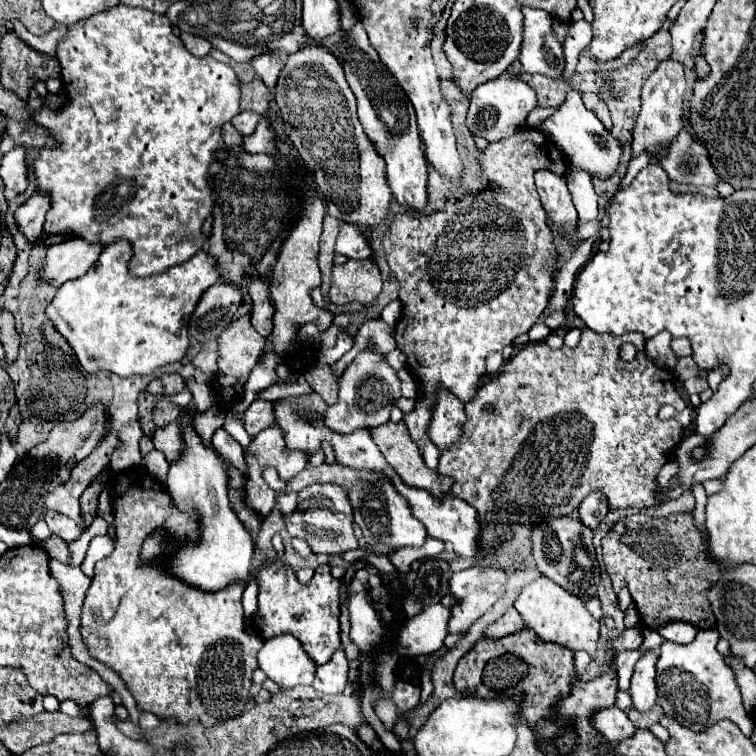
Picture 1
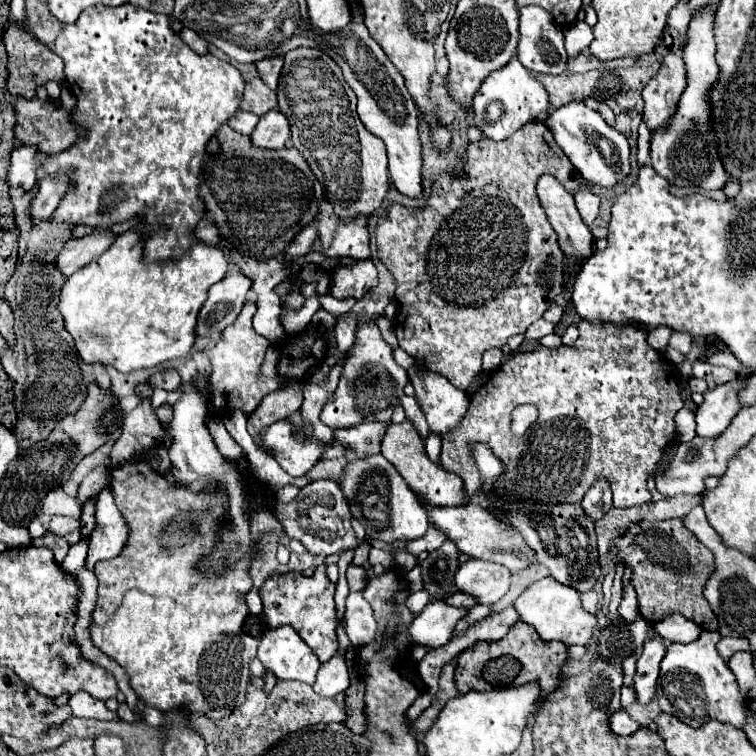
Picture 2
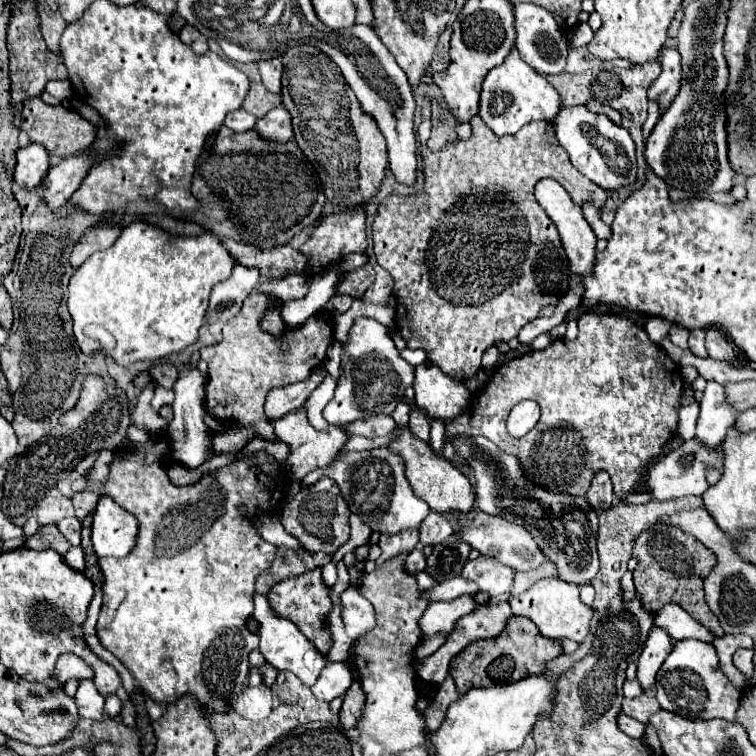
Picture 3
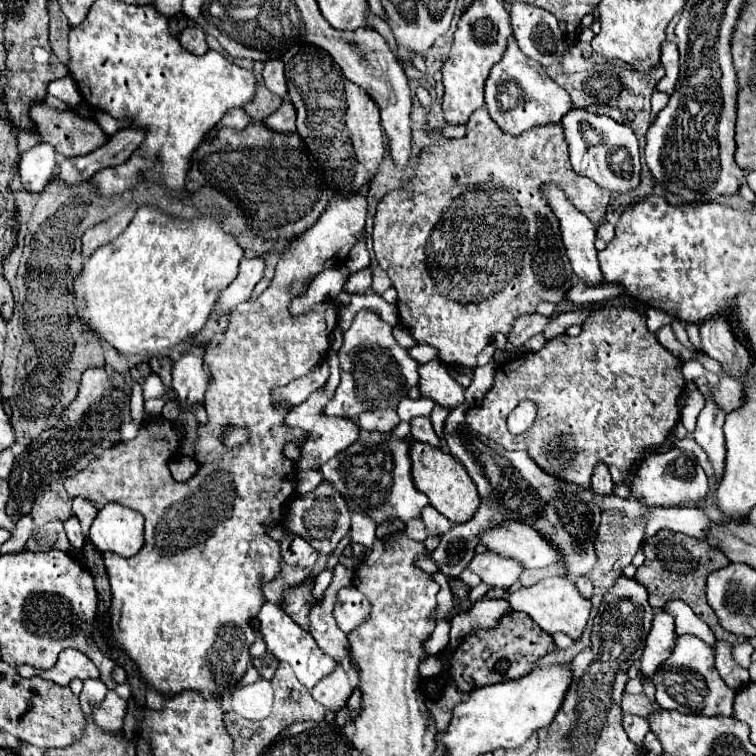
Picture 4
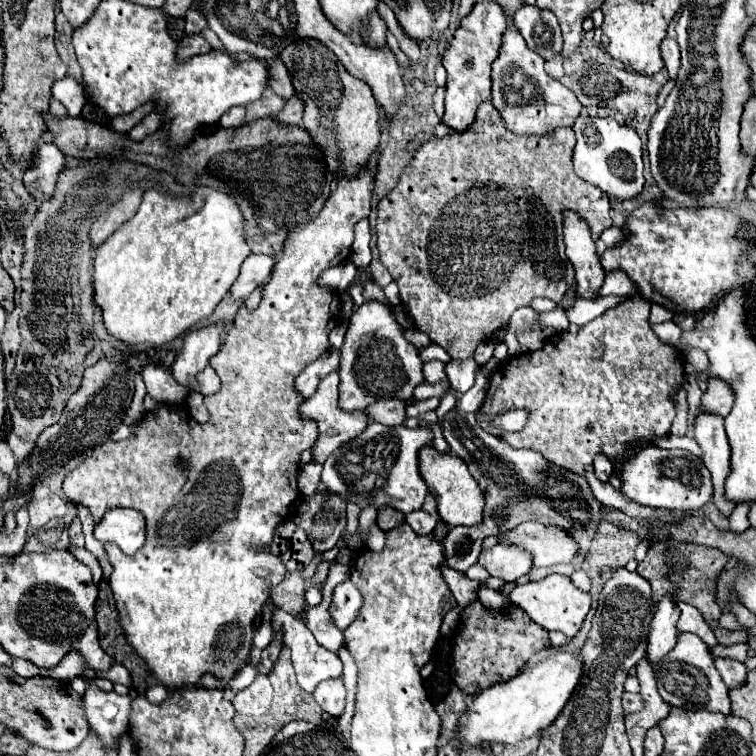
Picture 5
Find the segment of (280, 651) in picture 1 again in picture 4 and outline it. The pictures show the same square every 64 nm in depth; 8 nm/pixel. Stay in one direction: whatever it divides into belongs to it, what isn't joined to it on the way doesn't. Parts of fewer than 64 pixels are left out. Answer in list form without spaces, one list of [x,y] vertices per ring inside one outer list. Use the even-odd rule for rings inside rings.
[[[264,602],[264,606],[260,608],[260,632],[266,640],[266,646],[268,646],[268,652],[272,652],[278,660],[288,660],[290,666],[294,668],[294,674],[296,678],[300,680],[302,686],[306,686],[308,690],[312,690],[316,686],[318,680],[326,678],[326,674],[332,674],[332,670],[336,670],[338,662],[334,658],[330,658],[328,654],[324,654],[316,640],[312,638],[310,632],[302,630],[280,606],[272,604],[272,602]]]

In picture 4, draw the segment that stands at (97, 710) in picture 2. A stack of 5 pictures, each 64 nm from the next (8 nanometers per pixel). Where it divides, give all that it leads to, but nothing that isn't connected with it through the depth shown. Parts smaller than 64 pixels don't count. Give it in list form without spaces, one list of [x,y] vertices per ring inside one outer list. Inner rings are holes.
[[[100,678],[84,680],[84,690],[80,694],[80,702],[82,702],[82,708],[84,708],[86,716],[90,716],[92,708],[104,700],[106,692],[108,692],[108,688],[106,688],[106,684]]]

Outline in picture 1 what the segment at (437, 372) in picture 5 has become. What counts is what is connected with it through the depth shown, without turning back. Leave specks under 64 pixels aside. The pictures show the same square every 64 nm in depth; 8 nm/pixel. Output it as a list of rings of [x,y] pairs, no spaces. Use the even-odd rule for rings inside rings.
[[[438,390],[438,402],[434,402],[434,414],[430,420],[430,440],[446,450],[462,434],[462,424],[466,422],[464,404],[460,398],[454,398],[450,390]]]

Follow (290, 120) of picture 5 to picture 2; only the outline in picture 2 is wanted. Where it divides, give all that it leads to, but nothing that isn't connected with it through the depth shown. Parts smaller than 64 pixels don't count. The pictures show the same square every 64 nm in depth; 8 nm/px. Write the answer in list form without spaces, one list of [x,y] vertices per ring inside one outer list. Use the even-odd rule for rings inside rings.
[[[278,108],[264,114],[252,132],[252,144],[262,148],[280,150],[282,146],[286,146],[288,140],[290,140],[290,124],[288,118]]]

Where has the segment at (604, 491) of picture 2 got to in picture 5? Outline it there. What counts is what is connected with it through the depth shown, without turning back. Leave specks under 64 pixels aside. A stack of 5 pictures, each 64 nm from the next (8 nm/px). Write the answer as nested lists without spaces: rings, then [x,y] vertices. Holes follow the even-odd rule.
[[[598,454],[594,458],[594,470],[596,470],[596,476],[602,480],[602,482],[608,482],[610,474],[614,472],[614,464],[604,456],[604,454]]]

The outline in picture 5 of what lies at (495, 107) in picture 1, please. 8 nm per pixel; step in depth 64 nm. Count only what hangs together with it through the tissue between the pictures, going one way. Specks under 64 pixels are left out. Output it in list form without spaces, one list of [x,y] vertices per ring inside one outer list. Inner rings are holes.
[[[508,16],[508,30],[502,36],[498,58],[492,64],[492,102],[500,110],[506,128],[514,134],[542,136],[554,128],[572,126],[582,112],[576,94],[546,74],[544,58],[526,46],[526,40],[514,26],[512,16]]]

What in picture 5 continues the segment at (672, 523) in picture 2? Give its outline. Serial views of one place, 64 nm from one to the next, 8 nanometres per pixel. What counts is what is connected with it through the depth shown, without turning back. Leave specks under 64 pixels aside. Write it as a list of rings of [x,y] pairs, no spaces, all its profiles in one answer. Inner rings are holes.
[[[670,538],[670,540],[656,542],[650,546],[646,558],[642,562],[638,562],[638,574],[644,576],[652,584],[654,602],[658,602],[666,594],[672,594],[676,600],[696,606],[704,614],[704,620],[708,622],[708,626],[718,634],[716,636],[718,644],[732,646],[738,642],[746,642],[748,634],[724,630],[718,624],[718,618],[722,612],[720,612],[720,606],[714,602],[714,582],[726,562],[728,562],[728,556],[722,554],[722,550],[718,550],[718,548],[704,548],[698,544],[682,544],[682,542]]]

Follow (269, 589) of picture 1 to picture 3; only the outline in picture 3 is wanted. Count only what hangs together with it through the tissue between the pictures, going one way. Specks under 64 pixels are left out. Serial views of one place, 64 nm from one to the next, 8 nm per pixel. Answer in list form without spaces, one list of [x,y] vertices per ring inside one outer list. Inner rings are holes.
[[[316,568],[316,570],[308,570],[308,572],[302,574],[302,576],[288,578],[288,580],[284,580],[284,582],[276,584],[276,586],[272,588],[270,596],[268,596],[272,608],[274,608],[280,616],[292,620],[292,622],[300,628],[300,632],[302,632],[322,654],[328,654],[328,650],[330,650],[330,634],[324,630],[324,618],[326,618],[326,614],[328,614],[328,610],[330,610],[328,592],[330,592],[330,588],[324,586],[322,576],[320,576],[320,568]]]

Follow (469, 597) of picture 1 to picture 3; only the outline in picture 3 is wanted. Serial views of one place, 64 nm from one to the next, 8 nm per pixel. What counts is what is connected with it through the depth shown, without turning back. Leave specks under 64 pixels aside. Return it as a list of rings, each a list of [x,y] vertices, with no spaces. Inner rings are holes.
[[[480,556],[476,560],[468,560],[462,576],[468,580],[474,580],[480,588],[480,592],[488,592],[490,598],[498,598],[506,592],[510,592],[514,582],[514,568],[494,560]]]

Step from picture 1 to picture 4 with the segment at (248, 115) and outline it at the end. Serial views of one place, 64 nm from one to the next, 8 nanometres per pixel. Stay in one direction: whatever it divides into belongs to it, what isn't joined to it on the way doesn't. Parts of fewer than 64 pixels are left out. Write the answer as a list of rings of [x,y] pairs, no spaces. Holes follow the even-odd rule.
[[[232,108],[226,112],[226,116],[220,120],[222,126],[226,128],[234,128],[234,130],[242,130],[244,126],[248,126],[252,122],[252,118],[244,112],[244,108]]]

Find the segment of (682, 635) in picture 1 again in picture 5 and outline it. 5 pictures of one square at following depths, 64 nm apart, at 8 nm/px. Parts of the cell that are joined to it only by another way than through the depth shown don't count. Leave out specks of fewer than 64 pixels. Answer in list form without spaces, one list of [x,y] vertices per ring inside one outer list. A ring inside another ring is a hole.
[[[678,602],[678,608],[682,610],[680,620],[678,620],[678,630],[680,630],[680,632],[692,632],[692,634],[696,634],[706,646],[714,648],[718,642],[716,642],[716,638],[714,638],[714,632],[710,630],[710,626],[704,622],[700,610],[694,608],[694,606],[690,606],[690,604],[686,604],[686,602]]]

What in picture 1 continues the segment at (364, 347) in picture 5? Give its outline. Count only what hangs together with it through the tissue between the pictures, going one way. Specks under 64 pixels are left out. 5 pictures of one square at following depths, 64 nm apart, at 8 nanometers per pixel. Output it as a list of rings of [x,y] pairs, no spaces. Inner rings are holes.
[[[362,350],[344,370],[338,382],[338,402],[326,408],[324,424],[334,432],[354,432],[364,426],[380,426],[390,420],[390,410],[400,398],[400,378],[396,370],[386,362],[384,354]]]

